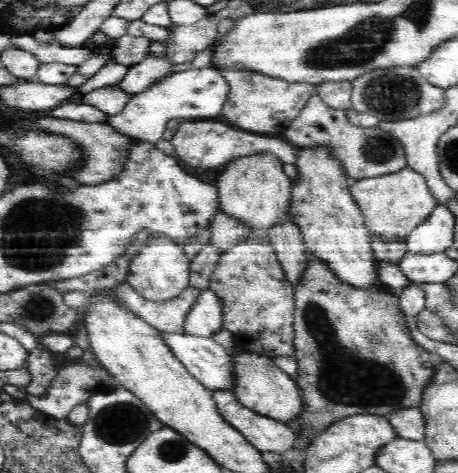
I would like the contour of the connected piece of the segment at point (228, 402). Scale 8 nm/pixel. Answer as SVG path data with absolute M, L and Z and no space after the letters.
M233 390L212 391L219 414L261 451L285 453L295 446L298 431L290 423L281 423L245 407Z

